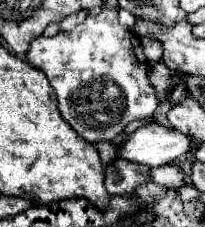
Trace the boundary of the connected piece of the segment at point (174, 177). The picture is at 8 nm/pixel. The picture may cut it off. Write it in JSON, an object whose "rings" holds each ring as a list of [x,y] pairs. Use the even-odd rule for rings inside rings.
{"rings":[[[168,163],[164,167],[156,167],[156,173],[152,173],[152,177],[154,177],[154,183],[164,185],[168,189],[182,189],[182,187],[188,185],[182,167],[176,165],[176,163]]]}

